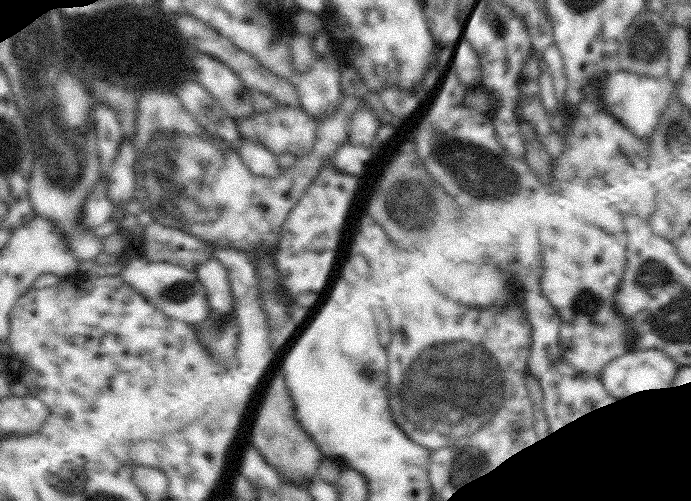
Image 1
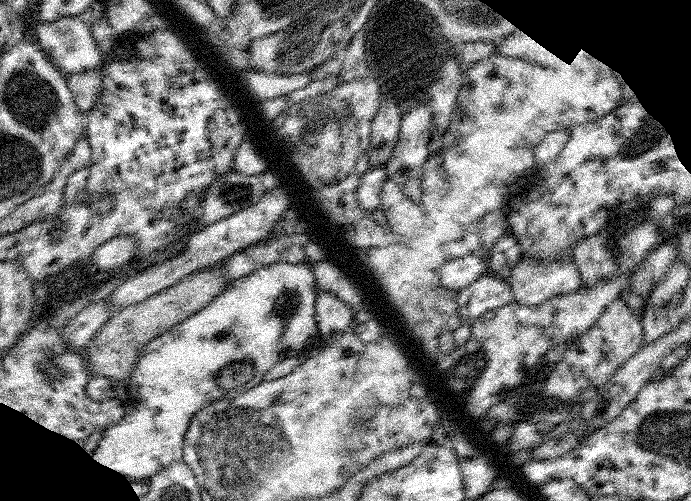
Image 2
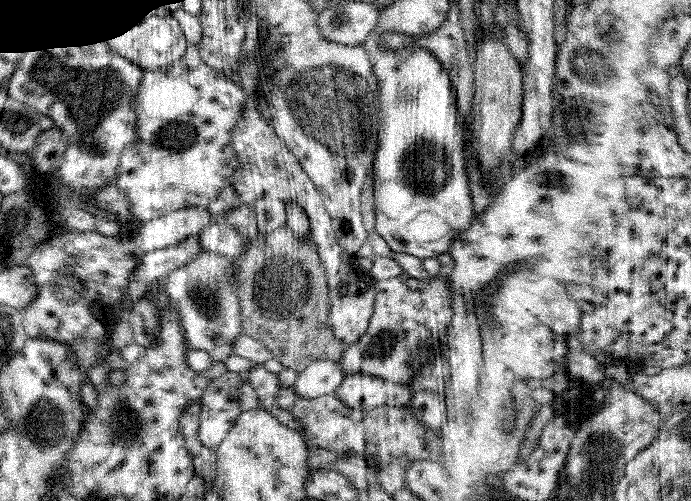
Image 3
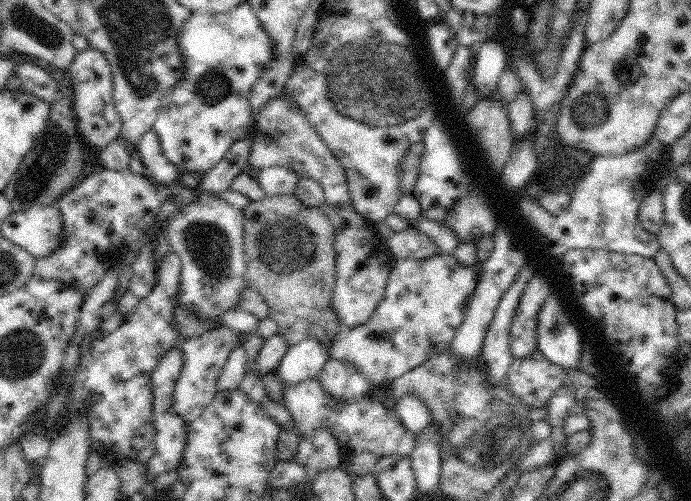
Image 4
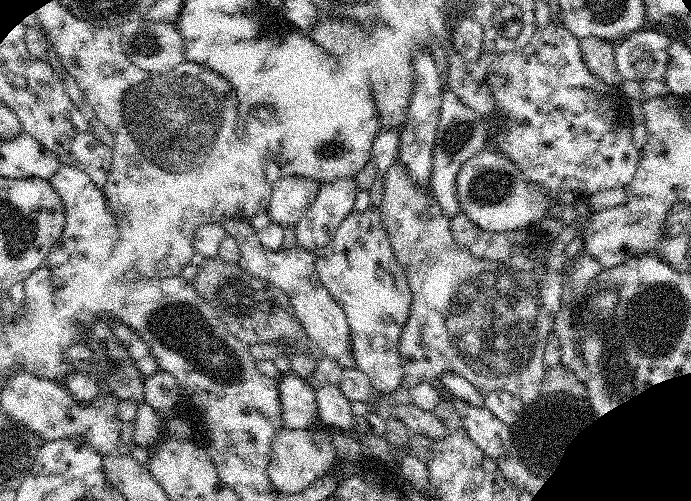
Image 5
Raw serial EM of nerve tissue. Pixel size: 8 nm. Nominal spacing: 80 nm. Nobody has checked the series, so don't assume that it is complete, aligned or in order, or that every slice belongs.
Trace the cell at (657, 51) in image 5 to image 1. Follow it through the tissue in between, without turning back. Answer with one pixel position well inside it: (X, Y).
(18, 415)

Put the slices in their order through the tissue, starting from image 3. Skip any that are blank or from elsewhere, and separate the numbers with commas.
3, 4, 1, 2, 5

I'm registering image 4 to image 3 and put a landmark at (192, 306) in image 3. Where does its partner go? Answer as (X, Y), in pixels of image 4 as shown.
(192, 251)

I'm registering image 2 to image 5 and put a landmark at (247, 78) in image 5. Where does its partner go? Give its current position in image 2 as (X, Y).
(188, 400)

